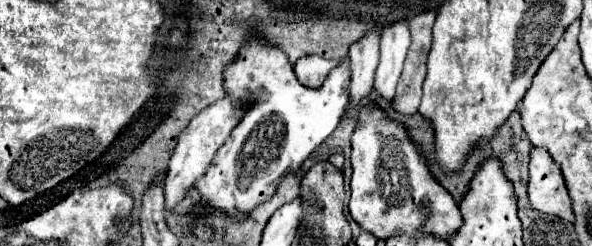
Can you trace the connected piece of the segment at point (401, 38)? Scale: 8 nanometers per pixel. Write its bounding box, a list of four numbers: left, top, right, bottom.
[374,20,410,102]

